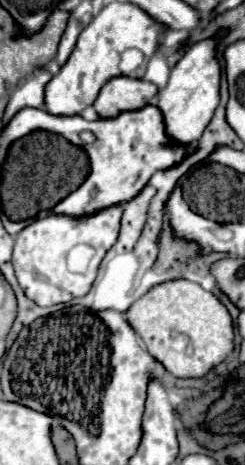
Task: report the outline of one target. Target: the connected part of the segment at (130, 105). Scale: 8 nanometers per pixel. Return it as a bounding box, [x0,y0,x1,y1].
[94,77,158,119]

